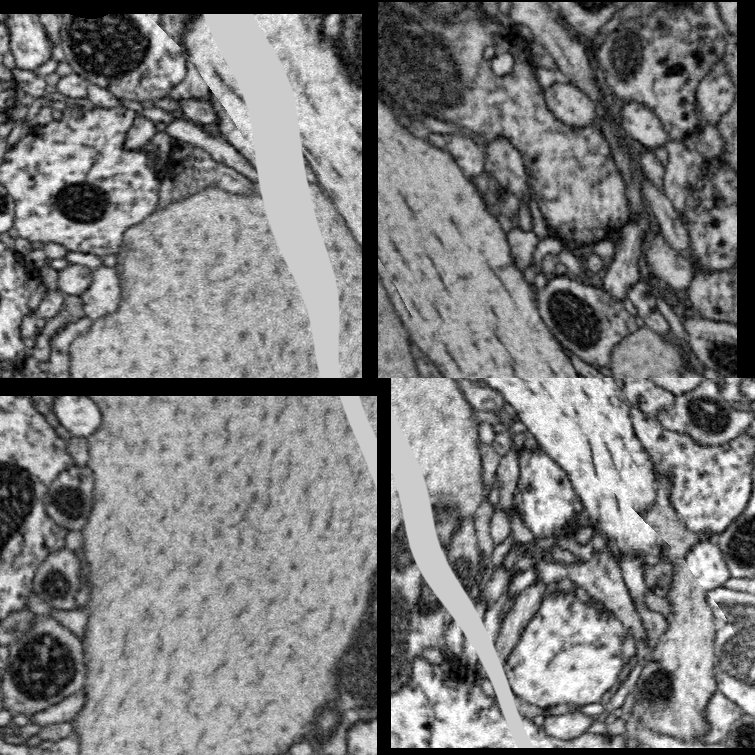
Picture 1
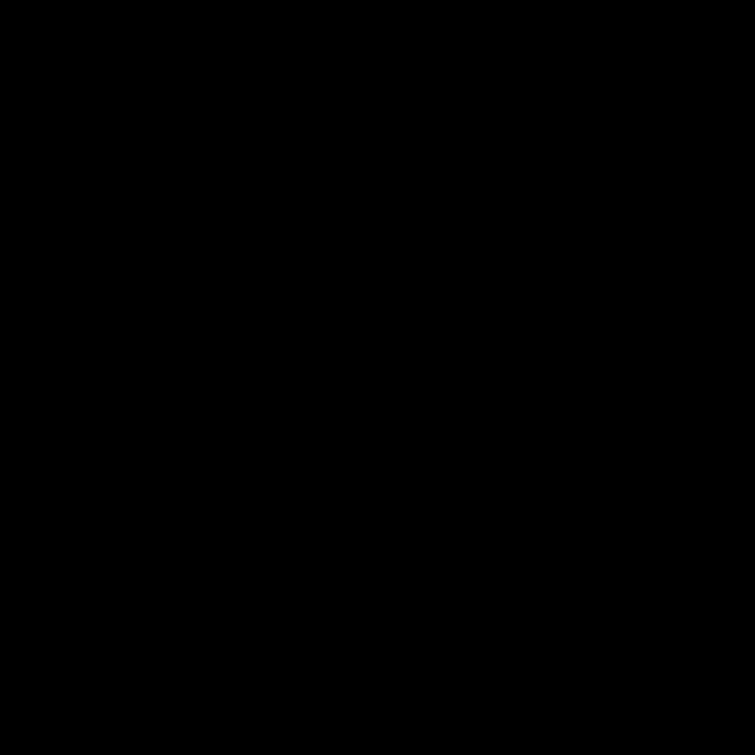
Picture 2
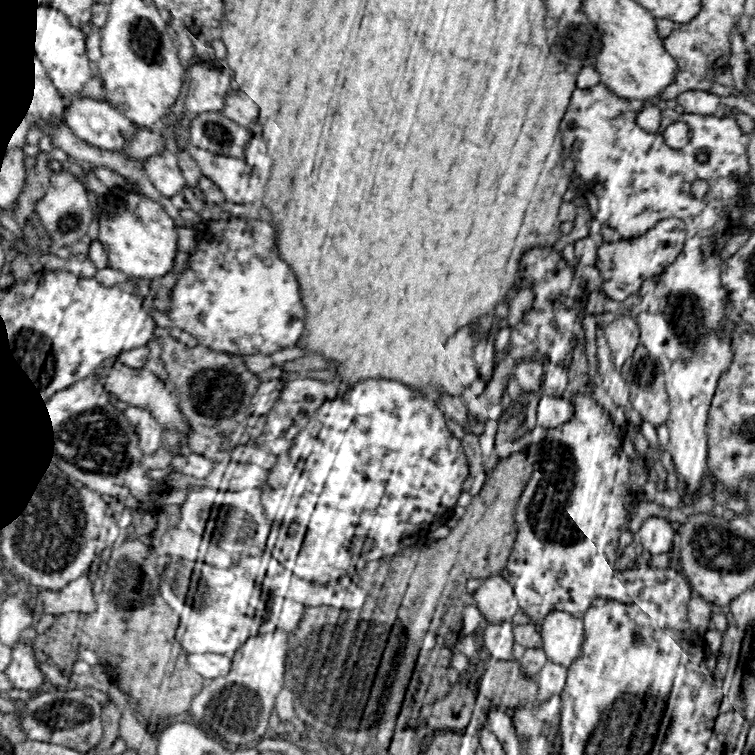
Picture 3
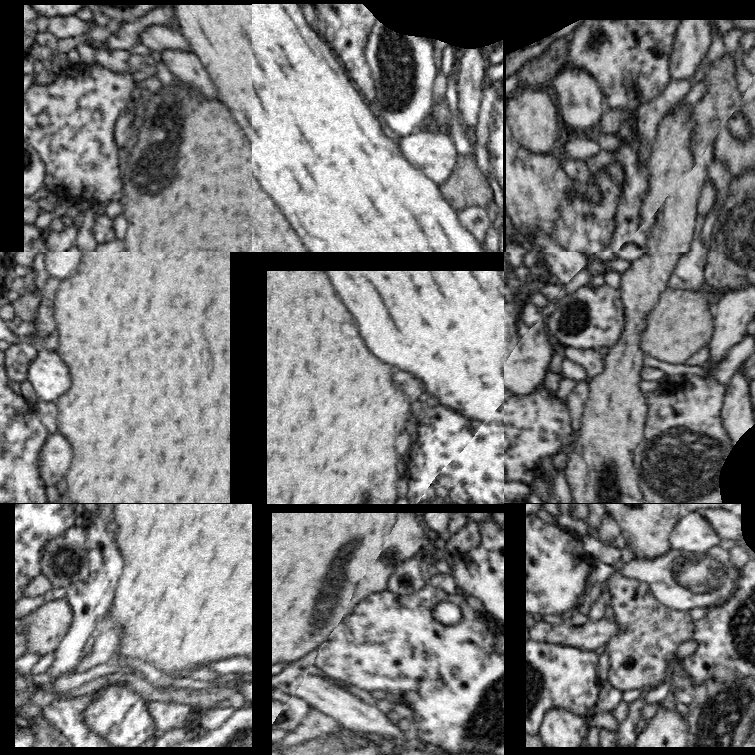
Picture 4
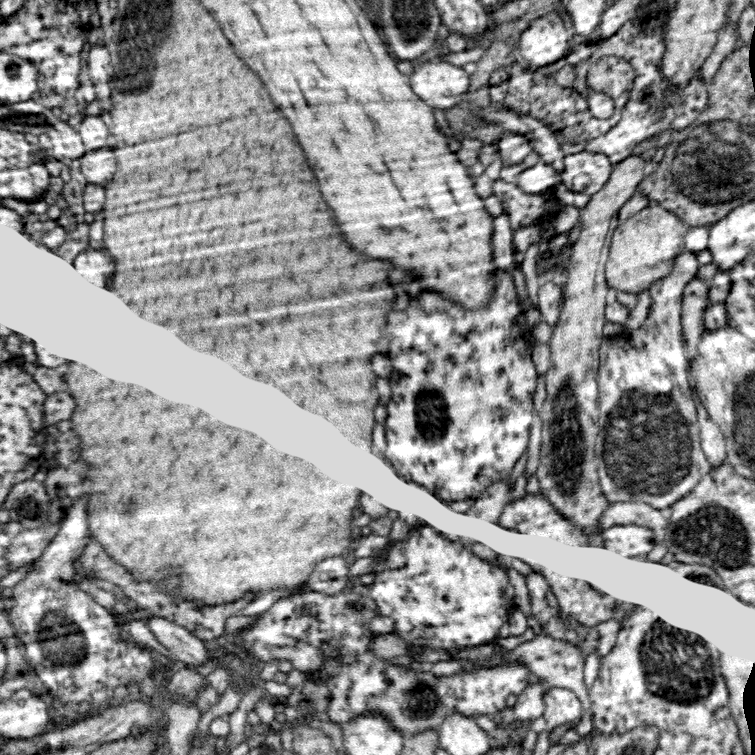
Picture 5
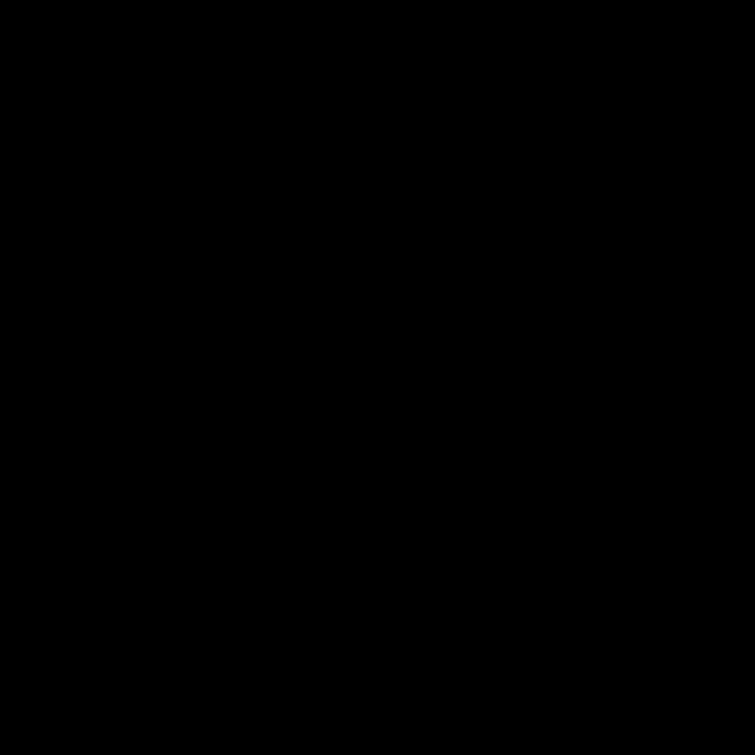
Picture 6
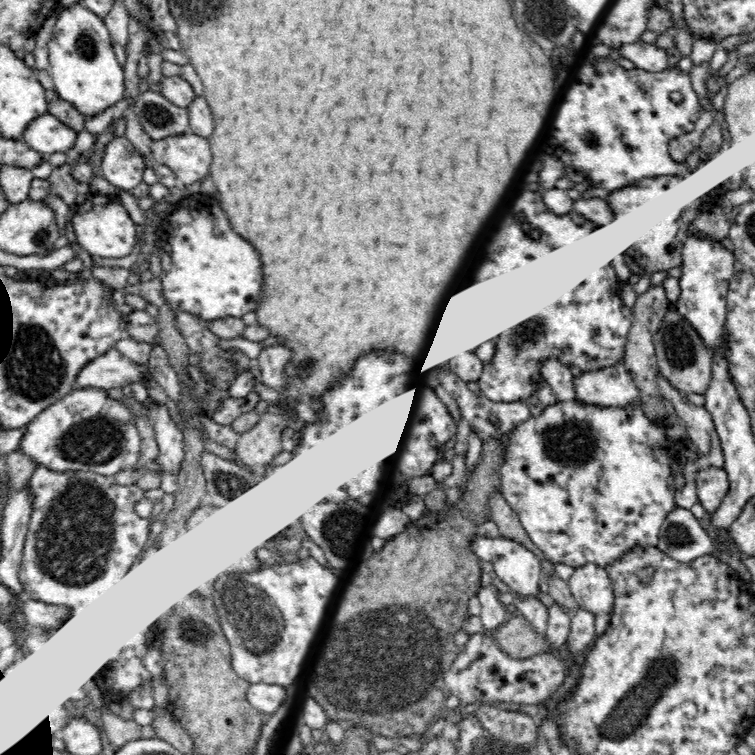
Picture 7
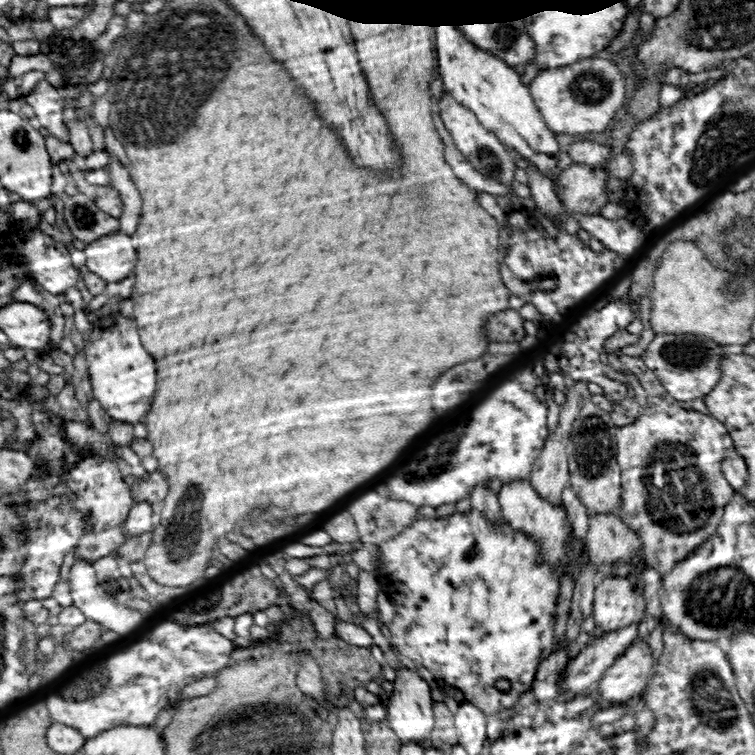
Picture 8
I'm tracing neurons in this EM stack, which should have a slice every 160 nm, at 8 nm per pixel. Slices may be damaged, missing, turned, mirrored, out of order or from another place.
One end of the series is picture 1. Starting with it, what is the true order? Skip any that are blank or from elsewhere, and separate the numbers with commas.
1, 4, 5, 8, 7, 3

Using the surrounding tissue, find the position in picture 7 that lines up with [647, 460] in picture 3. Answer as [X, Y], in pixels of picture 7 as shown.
[687, 426]

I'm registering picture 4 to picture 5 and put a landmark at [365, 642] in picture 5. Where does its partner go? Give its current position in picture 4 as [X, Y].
[459, 648]

